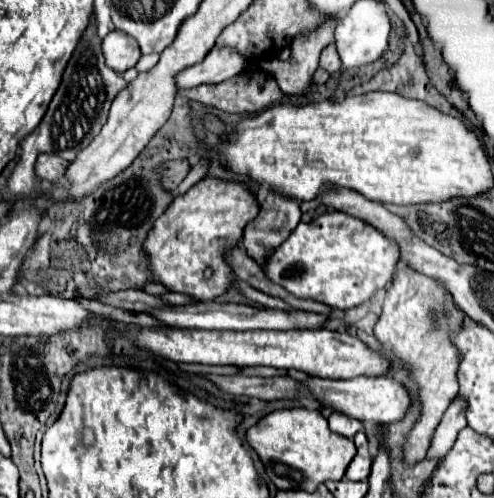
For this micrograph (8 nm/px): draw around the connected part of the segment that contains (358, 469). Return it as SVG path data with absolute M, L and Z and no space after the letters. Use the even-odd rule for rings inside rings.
M359 431L355 435L355 447L357 447L357 455L353 457L353 461L347 467L345 477L349 481L363 481L369 477L371 473L371 455L369 455L369 447L367 447L367 437L363 431Z

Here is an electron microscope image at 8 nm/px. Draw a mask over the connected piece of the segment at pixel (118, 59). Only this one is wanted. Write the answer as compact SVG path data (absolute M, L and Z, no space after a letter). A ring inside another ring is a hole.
M115 29L103 39L103 55L105 55L105 63L113 71L125 73L127 69L137 65L137 61L141 59L141 49L131 35L119 33Z

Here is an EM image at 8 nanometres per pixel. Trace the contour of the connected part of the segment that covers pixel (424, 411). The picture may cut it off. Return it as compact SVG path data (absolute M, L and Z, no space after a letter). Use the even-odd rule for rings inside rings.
M405 267L393 277L391 287L387 289L383 313L375 325L375 339L383 347L391 347L393 355L407 367L411 373L411 379L419 387L419 403L421 403L421 415L417 423L413 425L411 433L405 439L403 445L403 465L413 467L421 459L425 459L431 435L435 427L441 421L441 415L449 407L449 403L457 397L457 365L459 365L459 351L449 341L447 325L435 327L431 321L431 315L435 309L447 305L449 307L449 327L457 327L463 321L463 313L453 305L451 295L445 291L443 285L433 281L431 277L425 277L421 273L415 273L413 269Z

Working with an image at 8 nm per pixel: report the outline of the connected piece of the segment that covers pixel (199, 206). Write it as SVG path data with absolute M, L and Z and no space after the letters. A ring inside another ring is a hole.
M209 177L201 179L183 197L173 199L143 243L151 281L161 283L171 293L189 295L193 301L217 299L233 281L233 273L223 261L223 251L239 243L243 227L257 213L259 205L255 197L241 183ZM207 267L213 269L213 277L209 281L203 275Z

